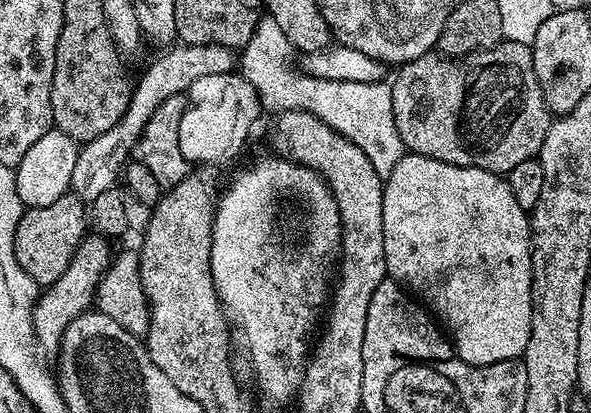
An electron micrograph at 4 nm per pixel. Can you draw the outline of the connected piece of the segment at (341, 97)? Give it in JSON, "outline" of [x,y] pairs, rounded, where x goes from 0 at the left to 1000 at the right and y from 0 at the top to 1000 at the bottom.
{"outline":[[[442,44],[433,58],[423,102],[413,109],[403,145],[403,174],[430,208],[440,232],[440,259],[448,274],[494,271],[509,266],[528,271],[569,320],[579,324],[599,354],[626,383],[633,412],[646,431],[655,431],[687,375],[673,305],[667,305],[667,257],[663,215],[655,201],[585,199],[584,194],[547,194],[516,179],[513,172],[487,165],[491,109],[484,82],[470,65],[470,53]]]}

